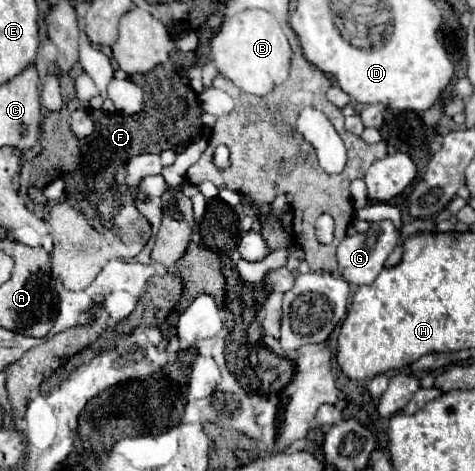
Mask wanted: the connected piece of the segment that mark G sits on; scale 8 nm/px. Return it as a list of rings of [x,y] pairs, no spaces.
[[[387,221],[373,223],[371,233],[365,231],[365,233],[345,237],[337,247],[339,275],[351,285],[371,285],[377,279],[377,275],[383,271],[385,261],[389,253],[395,249],[395,245],[397,245],[397,229],[393,227],[393,223],[387,223]]]

